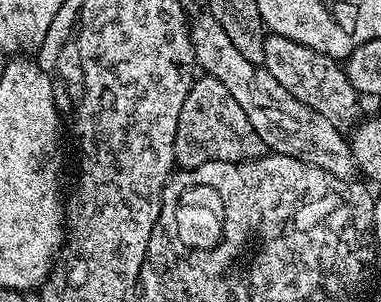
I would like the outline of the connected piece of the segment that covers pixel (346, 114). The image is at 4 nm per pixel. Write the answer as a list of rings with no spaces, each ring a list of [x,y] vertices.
[[[270,34],[264,42],[264,66],[272,74],[272,78],[276,78],[276,82],[280,82],[280,86],[284,86],[288,94],[292,94],[292,98],[304,102],[304,106],[328,118],[328,122],[350,126],[359,119],[360,94],[352,86],[352,82],[348,82],[343,65],[335,57],[320,54],[300,42],[292,42],[292,38]]]

